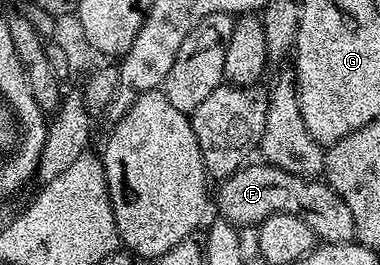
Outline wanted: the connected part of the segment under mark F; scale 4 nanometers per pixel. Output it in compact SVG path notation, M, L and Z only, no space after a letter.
M249 162L235 174L219 181L214 192L214 208L229 224L259 226L266 218L279 212L302 216L314 230L317 241L326 244L350 244L356 240L354 217L346 207L346 202L338 198L330 185L320 178L295 176L286 170L263 162Z

